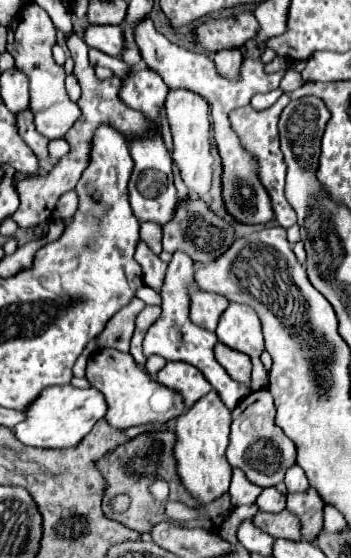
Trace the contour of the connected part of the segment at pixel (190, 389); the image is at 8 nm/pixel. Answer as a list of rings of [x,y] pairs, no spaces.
[[[167,362],[165,368],[157,372],[157,380],[181,392],[187,408],[211,390],[211,384],[201,376],[201,372],[187,362]]]

